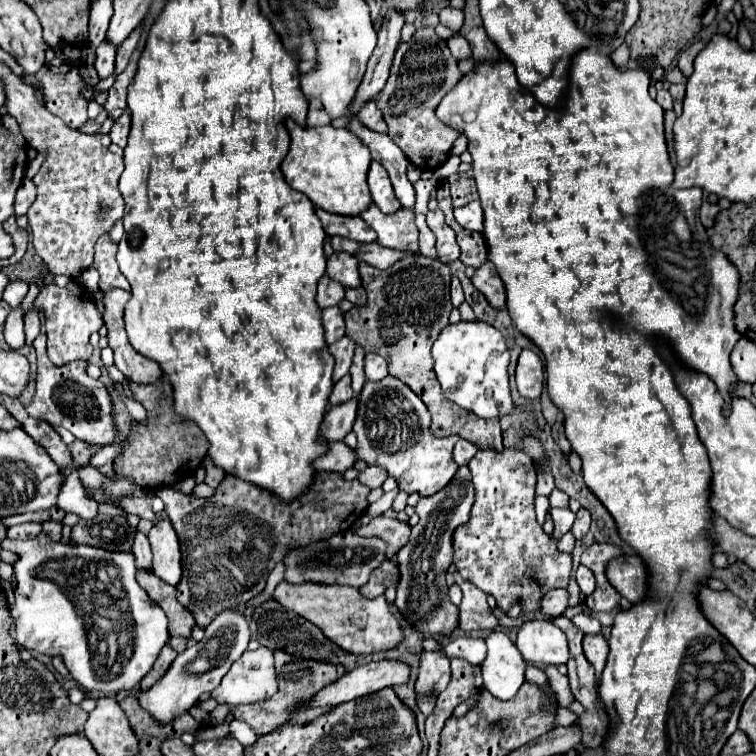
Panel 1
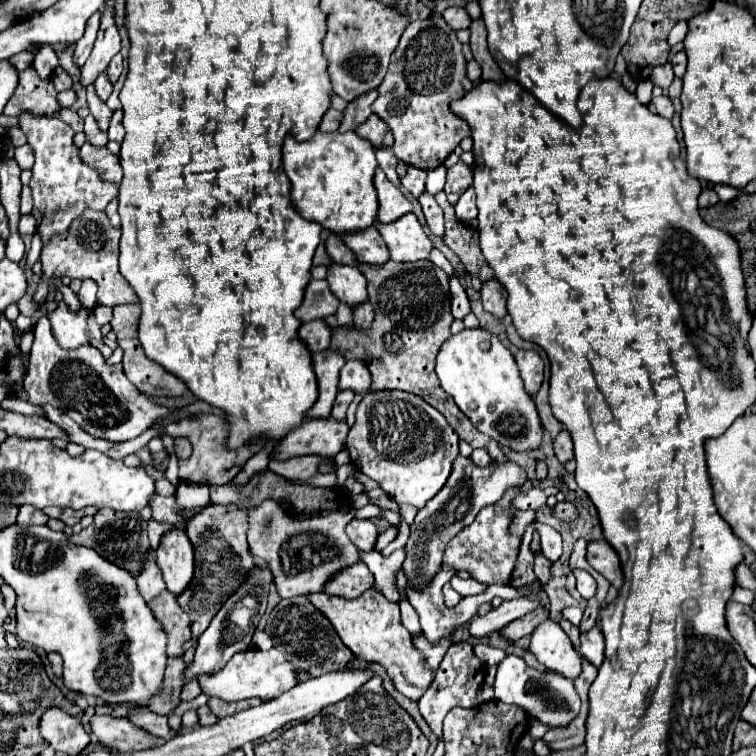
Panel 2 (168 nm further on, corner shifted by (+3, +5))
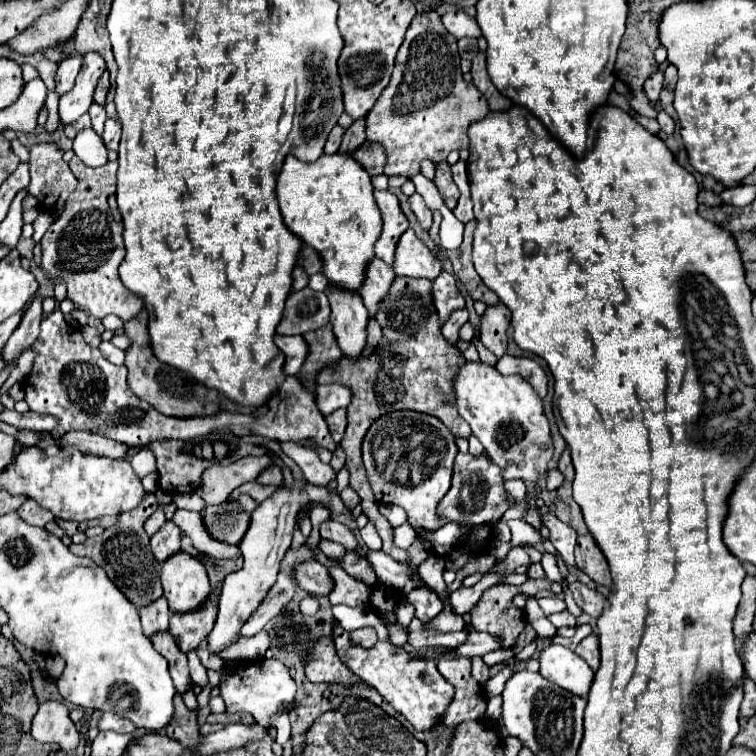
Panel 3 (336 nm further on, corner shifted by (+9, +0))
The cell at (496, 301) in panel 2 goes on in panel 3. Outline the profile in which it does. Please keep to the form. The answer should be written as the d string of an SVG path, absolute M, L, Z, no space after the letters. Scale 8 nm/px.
M498 303L488 307L480 321L480 341L500 359L506 353L508 345L508 327L510 327L510 311Z

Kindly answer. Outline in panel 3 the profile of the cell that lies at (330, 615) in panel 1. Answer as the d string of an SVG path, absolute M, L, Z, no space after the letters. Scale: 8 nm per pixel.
M334 623L334 645L336 645L338 657L342 659L342 663L348 669L352 669L362 681L366 681L370 687L374 687L400 715L404 715L410 721L410 725L416 731L430 731L432 727L438 725L438 715L442 715L442 711L446 711L450 699L454 697L454 687L450 687L450 683L446 683L446 679L442 679L434 661L410 659L406 649L396 647L392 643L376 643L372 649L364 649L362 645L352 645L350 635L338 623Z

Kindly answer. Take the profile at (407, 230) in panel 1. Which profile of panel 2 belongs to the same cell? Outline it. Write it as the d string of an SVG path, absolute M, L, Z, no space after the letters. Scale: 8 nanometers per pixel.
M414 212L404 214L404 218L398 218L396 222L388 222L388 226L380 226L376 220L374 228L380 230L380 236L390 250L390 258L396 262L426 260L432 250L432 240L426 236Z

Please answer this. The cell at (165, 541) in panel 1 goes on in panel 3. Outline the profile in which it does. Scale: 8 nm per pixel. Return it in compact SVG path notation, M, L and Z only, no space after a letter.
M182 551L162 565L162 589L172 613L196 611L212 591L206 567Z

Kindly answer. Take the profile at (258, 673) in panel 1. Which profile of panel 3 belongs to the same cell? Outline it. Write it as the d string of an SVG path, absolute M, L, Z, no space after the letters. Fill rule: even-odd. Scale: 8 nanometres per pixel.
M262 659L262 661L250 663L248 675L242 675L238 669L234 671L226 669L226 673L228 675L220 685L220 695L226 701L228 713L244 711L244 713L250 713L261 725L271 724L277 731L276 742L284 745L291 738L291 723L282 705L292 703L296 695L296 683L286 671L286 667L276 659ZM271 719L274 719L274 722L271 722Z

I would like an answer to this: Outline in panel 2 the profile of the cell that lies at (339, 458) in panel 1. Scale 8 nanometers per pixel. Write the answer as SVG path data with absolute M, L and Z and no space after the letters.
M308 454L308 456L296 456L296 458L288 458L288 460L278 460L278 458L270 458L268 468L274 470L276 474L288 478L288 480L306 480L316 476L320 470L320 456Z

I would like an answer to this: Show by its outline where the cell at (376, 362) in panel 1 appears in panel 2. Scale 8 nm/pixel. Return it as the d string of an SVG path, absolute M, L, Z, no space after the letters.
M350 360L340 370L340 390L354 390L354 392L366 392L372 384L372 374L368 374L366 362Z

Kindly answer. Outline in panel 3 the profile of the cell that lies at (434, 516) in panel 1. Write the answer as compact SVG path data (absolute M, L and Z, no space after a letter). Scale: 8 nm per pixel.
M458 453L454 463L454 477L452 487L446 493L446 497L438 505L438 515L452 519L452 521L464 521L468 525L496 525L504 511L508 509L506 501L508 493L504 489L502 471L498 465L494 465L486 453L482 455L470 455L470 453Z

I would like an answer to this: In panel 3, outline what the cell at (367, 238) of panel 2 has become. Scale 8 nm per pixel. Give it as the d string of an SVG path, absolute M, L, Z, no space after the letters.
M374 257L374 261L366 269L366 281L360 287L360 297L364 299L364 305L368 309L368 317L374 319L378 313L378 303L386 297L386 291L390 291L390 283L394 281L394 271L388 267L382 259Z

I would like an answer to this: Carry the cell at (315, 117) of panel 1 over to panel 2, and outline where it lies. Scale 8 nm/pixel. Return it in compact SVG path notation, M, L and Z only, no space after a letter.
M330 108L330 110L324 114L324 118L322 118L318 130L320 130L320 132L332 132L332 130L338 130L340 120L342 120L342 114L340 114L338 110Z

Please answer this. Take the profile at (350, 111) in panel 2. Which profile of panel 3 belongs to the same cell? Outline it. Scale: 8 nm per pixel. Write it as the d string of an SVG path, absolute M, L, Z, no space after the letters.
M358 119L354 121L346 133L344 133L344 139L342 139L342 145L340 145L340 153L354 153L362 143L366 141L366 133L364 133L364 119Z

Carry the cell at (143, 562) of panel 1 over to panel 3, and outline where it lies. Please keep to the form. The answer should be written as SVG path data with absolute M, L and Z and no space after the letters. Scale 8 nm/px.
M160 597L158 601L154 601L152 605L144 607L140 611L140 619L142 619L142 631L146 637L152 637L156 633L162 633L168 629L168 619L170 619L170 609L164 597Z

